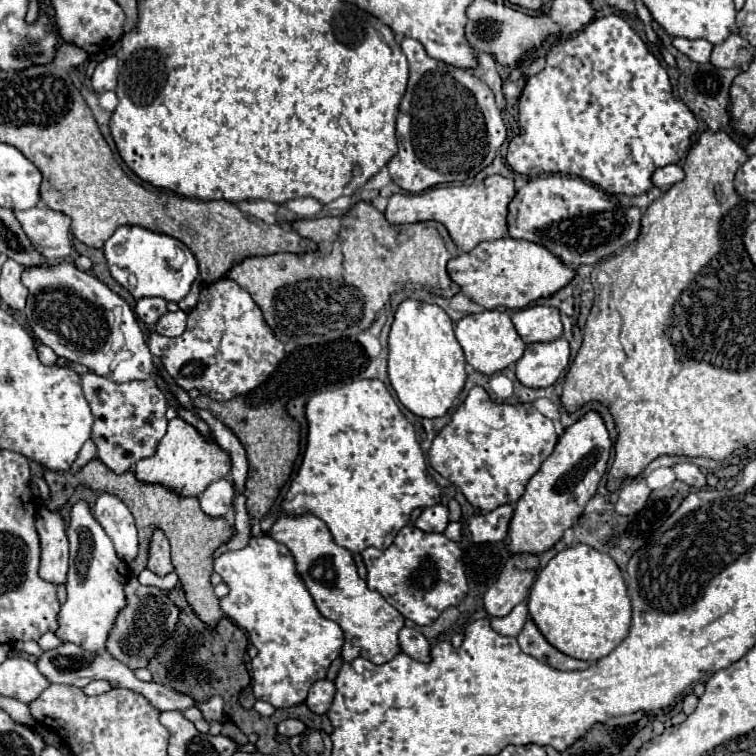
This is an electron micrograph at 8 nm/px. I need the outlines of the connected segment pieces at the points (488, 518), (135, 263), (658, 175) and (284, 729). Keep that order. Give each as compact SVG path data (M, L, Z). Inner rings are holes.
M501 505L491 513L483 513L477 517L469 517L469 531L475 543L497 543L507 537L509 531L509 521L513 517L513 507L511 505Z
M137 225L119 227L103 245L103 253L105 253L107 265L109 265L111 277L117 283L121 283L125 289L129 289L129 293L135 299L163 297L163 299L175 301L175 303L179 303L189 293L191 283L199 275L195 257L191 255L189 249L187 249L186 255L184 249L185 245L181 241L177 241L177 239L173 239L169 235L163 235L163 233L155 233L155 231L137 227ZM131 273L137 277L137 287L133 287L133 289L127 283Z
M665 165L653 173L653 183L657 187L665 187L665 185L669 187L669 185L675 185L677 181L681 181L683 177L685 177L685 173L683 173L681 165Z
M288 719L277 726L277 732L287 737L293 737L301 734L306 729L303 722L297 719Z

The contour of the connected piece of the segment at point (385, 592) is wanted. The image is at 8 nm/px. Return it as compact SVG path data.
M415 525L403 527L387 549L369 547L361 553L367 567L367 585L379 591L405 619L431 625L447 607L459 605L467 595L461 549L443 533L423 533Z

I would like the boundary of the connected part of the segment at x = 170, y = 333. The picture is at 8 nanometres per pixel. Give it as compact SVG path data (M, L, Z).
M167 311L159 321L157 321L157 325L155 325L155 331L159 333L159 335L165 335L165 337L179 337L183 331L185 331L185 327L187 327L187 315L185 315L185 311L175 311L175 313L171 313L171 311Z

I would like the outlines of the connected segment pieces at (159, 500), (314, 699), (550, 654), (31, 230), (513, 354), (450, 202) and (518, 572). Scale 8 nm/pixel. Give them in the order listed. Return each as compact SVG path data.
M99 459L89 461L77 475L55 473L55 471L45 469L43 477L45 477L45 481L47 481L49 489L51 489L51 499L45 503L49 509L59 509L69 499L69 493L73 493L73 489L77 485L85 485L85 487L89 487L93 491L111 493L111 495L119 497L131 509L131 513L135 517L137 531L139 531L139 555L129 565L133 575L139 575L147 567L151 535L153 535L155 529L161 529L165 533L165 537L169 539L169 543L171 543L171 561L173 561L175 571L179 575L179 583L181 583L181 587L185 591L187 603L191 605L195 615L201 621L205 621L205 625L215 627L221 621L223 611L219 607L219 599L213 593L211 575L213 575L213 561L215 561L213 553L215 553L215 549L219 545L227 543L231 539L231 535L233 535L231 525L225 519L213 519L213 517L205 515L195 497L179 497L173 491L165 489L163 485L139 483L131 471L115 475Z
M327 679L323 681L317 681L311 689L309 689L309 697L307 697L307 707L317 713L317 715L323 715L329 711L331 707L331 701L333 701L333 695L335 695L335 685Z
M527 619L527 623L525 623L523 631L519 633L517 641L519 641L519 647L521 647L523 653L527 653L527 655L531 655L531 657L555 667L555 669L561 669L561 671L583 671L583 669L589 667L587 661L573 659L573 657L557 651L553 645L549 645L531 619Z
M33 207L27 211L15 211L17 221L21 223L31 245L47 259L63 259L71 253L69 225L71 219L49 207Z
M493 309L493 311L483 311L477 315L465 315L461 321L457 321L455 335L465 351L467 363L485 375L499 373L507 365L519 361L525 351L525 343L521 341L511 317L505 311Z
M491 175L479 185L441 185L429 188L421 195L397 193L389 197L385 219L393 225L417 223L417 221L439 221L449 231L459 251L471 251L481 241L495 241L507 237L507 205L515 195L515 185L503 175Z
M533 553L511 555L499 579L483 597L487 613L493 617L505 617L515 605L525 601L537 577L537 567L539 555Z

